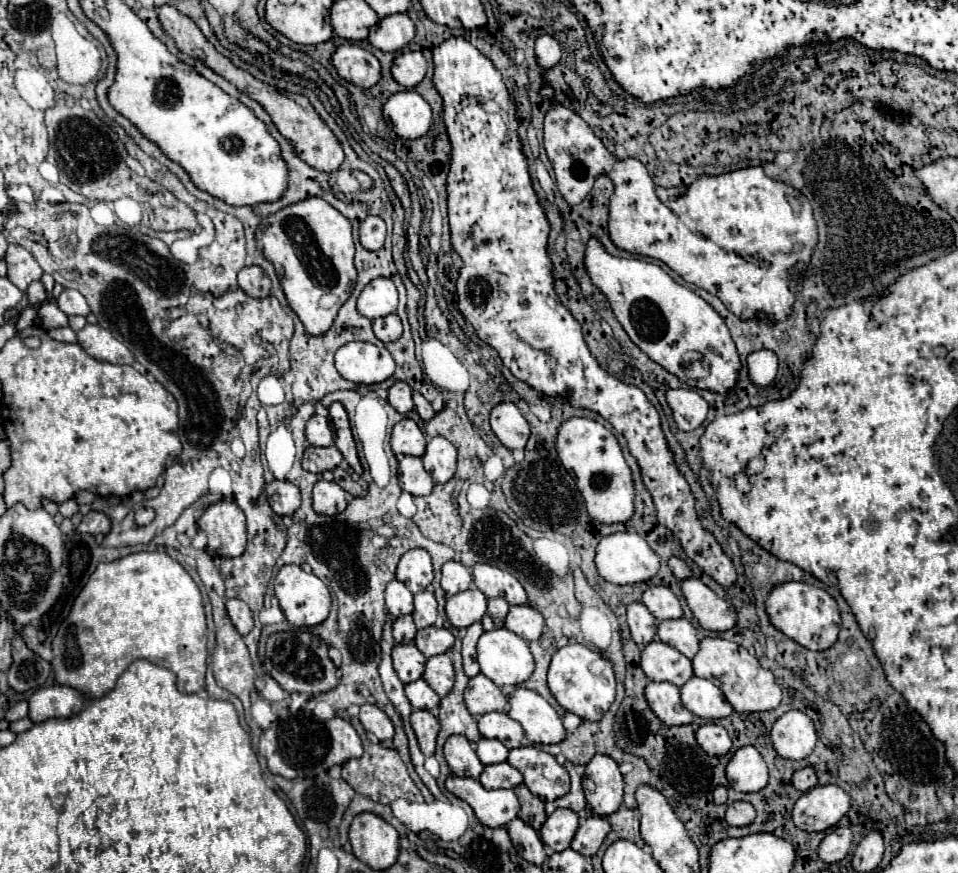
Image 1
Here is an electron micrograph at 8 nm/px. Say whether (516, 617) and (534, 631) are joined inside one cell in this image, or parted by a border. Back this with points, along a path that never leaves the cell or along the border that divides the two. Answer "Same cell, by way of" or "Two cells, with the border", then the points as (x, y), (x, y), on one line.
Same cell, by way of (524, 626)

